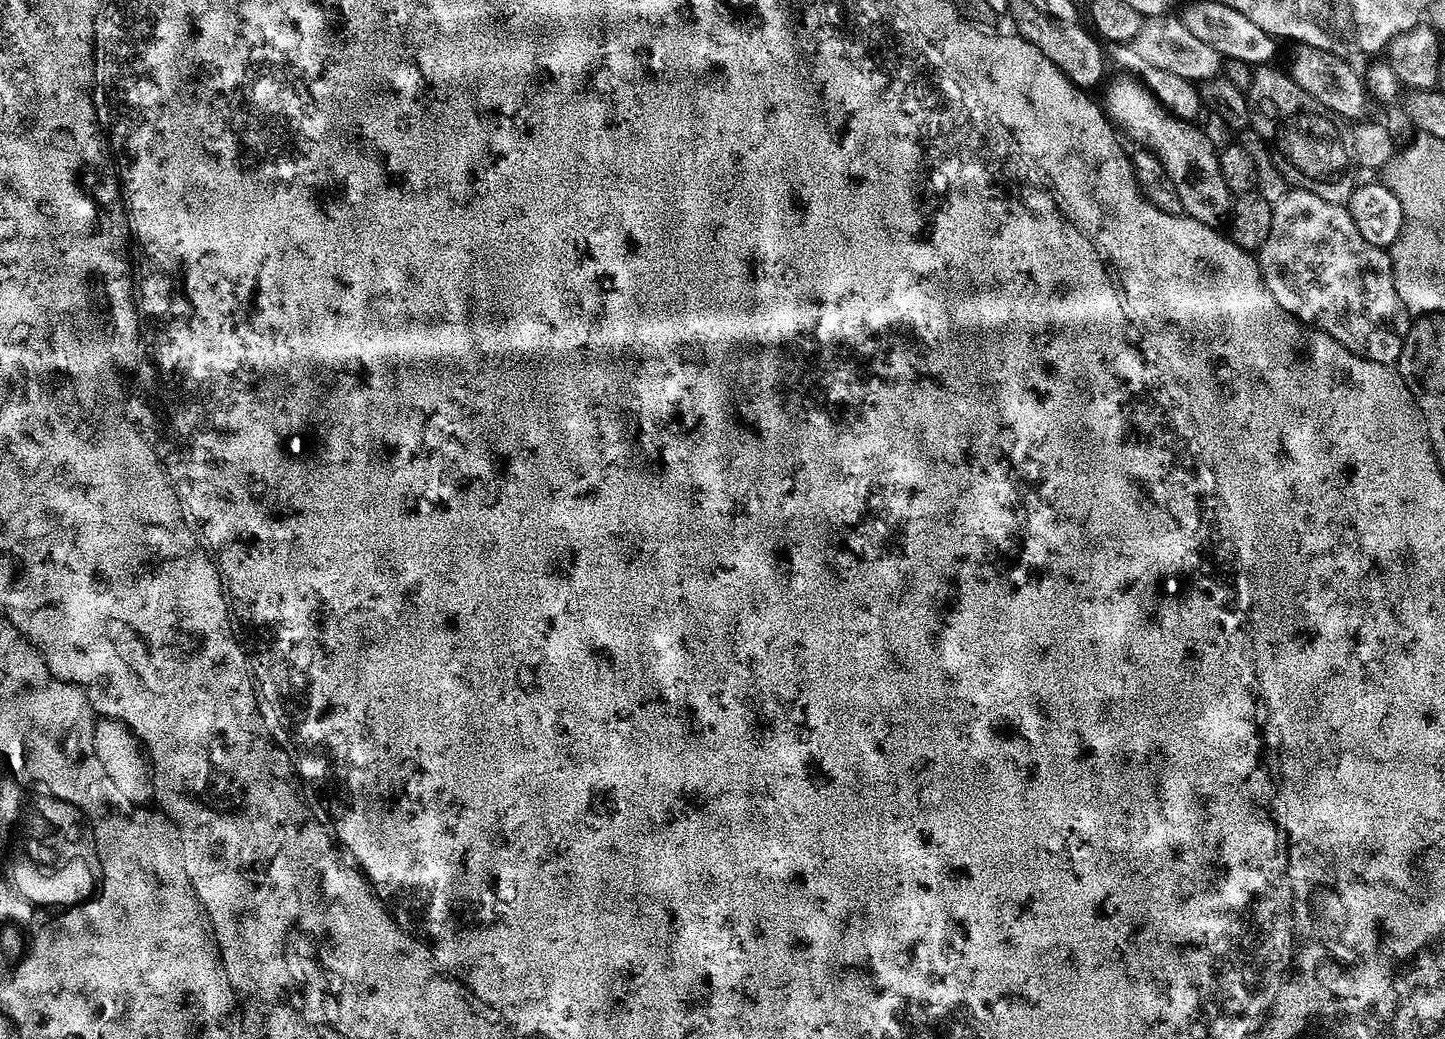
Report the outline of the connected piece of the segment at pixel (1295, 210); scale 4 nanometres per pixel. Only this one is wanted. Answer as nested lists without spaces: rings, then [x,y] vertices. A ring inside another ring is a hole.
[[[1292,188],[1286,194],[1286,198],[1282,198],[1282,202],[1272,206],[1270,234],[1266,234],[1266,242],[1258,250],[1258,259],[1260,273],[1266,282],[1266,290],[1270,290],[1270,294],[1274,294],[1274,302],[1278,302],[1278,306],[1282,306],[1282,310],[1286,310],[1301,324],[1330,334],[1330,338],[1334,338],[1339,344],[1346,346],[1346,350],[1350,350],[1353,356],[1360,356],[1364,360],[1389,366],[1395,365],[1399,361],[1402,354],[1402,342],[1410,327],[1410,313],[1408,307],[1402,302],[1402,298],[1398,298],[1398,290],[1394,290],[1391,255],[1385,249],[1366,242],[1366,238],[1362,238],[1362,234],[1358,234],[1358,226],[1354,226],[1354,218],[1350,218],[1345,205],[1326,202],[1326,198],[1318,198],[1318,194],[1310,194],[1301,188]]]

